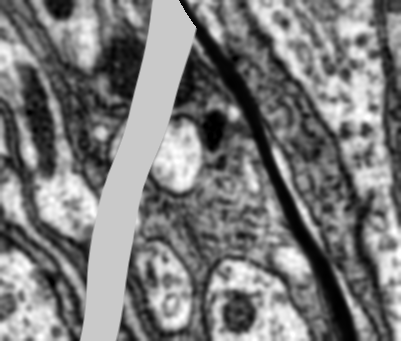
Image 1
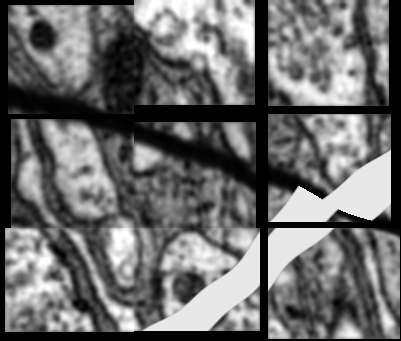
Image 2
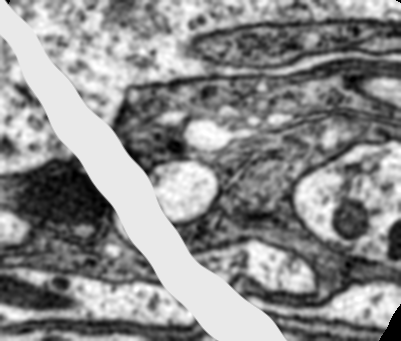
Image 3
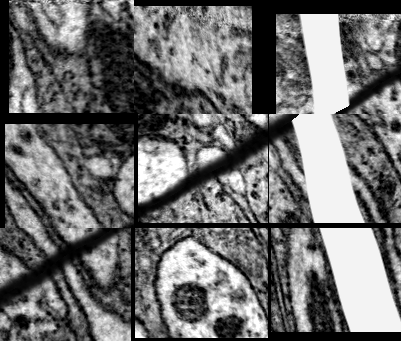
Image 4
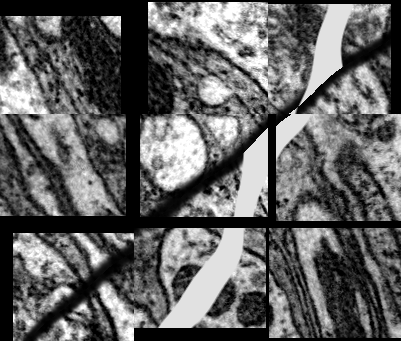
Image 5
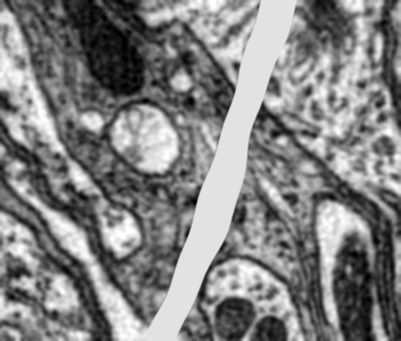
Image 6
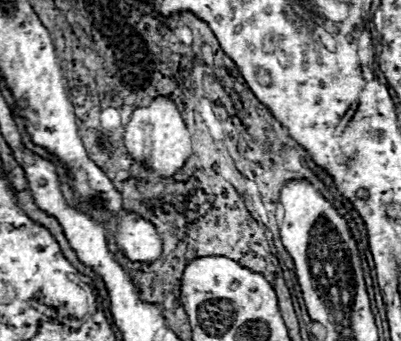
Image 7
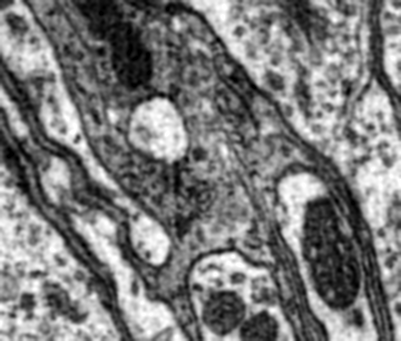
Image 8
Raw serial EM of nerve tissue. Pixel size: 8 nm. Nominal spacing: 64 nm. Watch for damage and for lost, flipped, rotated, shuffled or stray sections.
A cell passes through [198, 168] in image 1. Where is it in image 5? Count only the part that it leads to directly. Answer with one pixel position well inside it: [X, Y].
[178, 160]

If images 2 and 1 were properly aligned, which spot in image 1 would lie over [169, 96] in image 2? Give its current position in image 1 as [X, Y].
[222, 94]

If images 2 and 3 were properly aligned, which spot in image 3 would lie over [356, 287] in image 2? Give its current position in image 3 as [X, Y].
[369, 74]

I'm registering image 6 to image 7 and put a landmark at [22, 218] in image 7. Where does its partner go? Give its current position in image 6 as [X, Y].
[3, 208]

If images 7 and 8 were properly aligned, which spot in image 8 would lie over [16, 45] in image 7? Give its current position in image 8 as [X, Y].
[10, 42]

